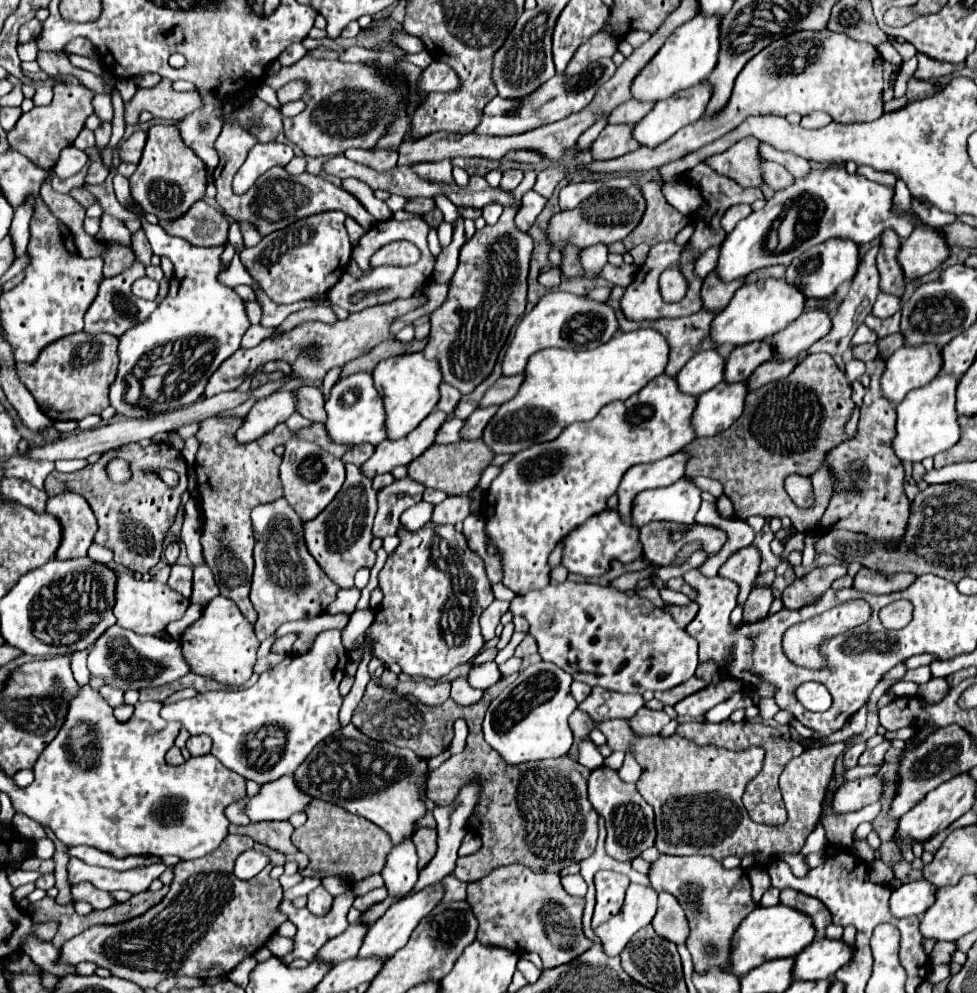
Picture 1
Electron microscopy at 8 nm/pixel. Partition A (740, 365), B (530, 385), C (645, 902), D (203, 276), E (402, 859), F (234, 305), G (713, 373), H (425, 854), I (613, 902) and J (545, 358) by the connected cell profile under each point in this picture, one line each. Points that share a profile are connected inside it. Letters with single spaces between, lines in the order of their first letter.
A
B J
C
D F
E
G
H
I

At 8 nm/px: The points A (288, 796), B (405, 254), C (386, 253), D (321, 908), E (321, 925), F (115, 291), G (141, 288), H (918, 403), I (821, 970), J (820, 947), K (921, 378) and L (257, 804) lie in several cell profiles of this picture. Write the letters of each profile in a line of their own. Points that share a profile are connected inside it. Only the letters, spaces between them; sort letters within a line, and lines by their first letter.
A L
B C
D
E
F
G
H
I J
K

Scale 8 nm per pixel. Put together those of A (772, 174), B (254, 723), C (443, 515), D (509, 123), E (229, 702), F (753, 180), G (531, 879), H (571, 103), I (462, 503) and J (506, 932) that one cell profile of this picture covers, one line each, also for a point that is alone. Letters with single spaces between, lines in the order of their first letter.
A
B E
C I
D H
F
G J

